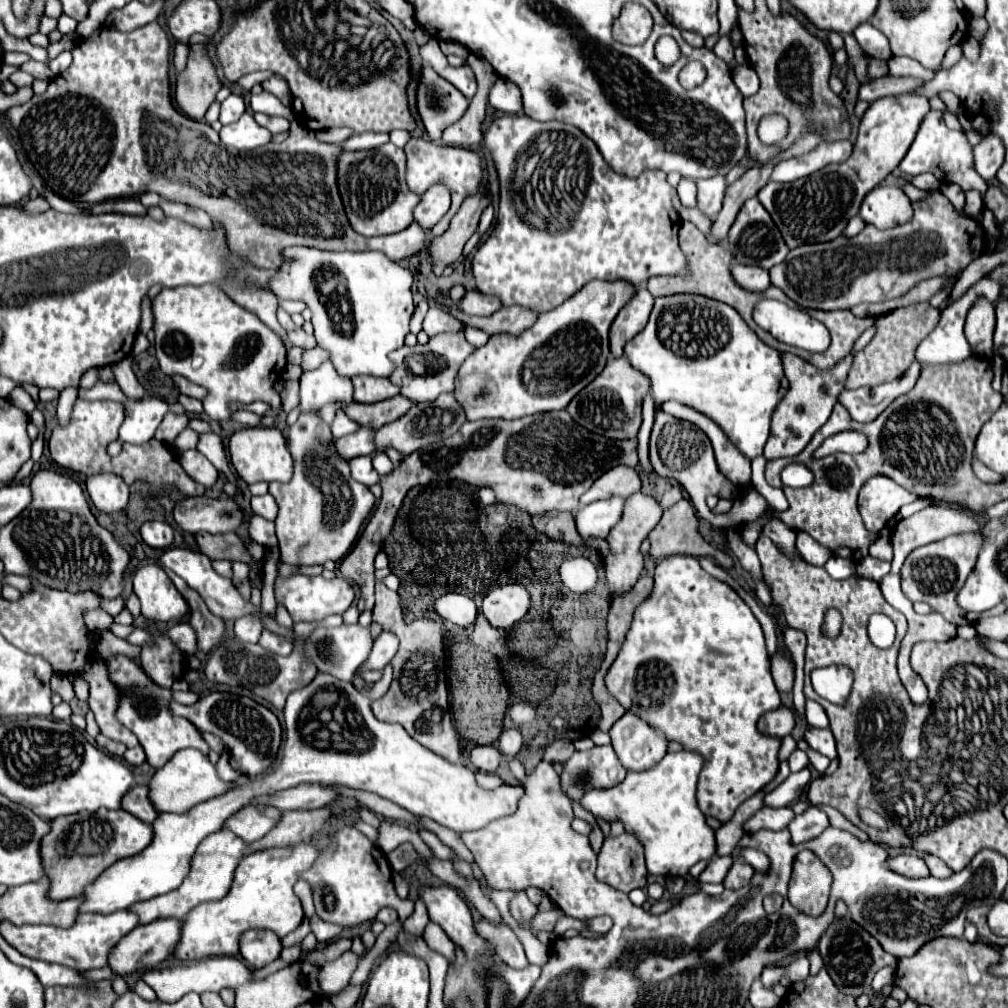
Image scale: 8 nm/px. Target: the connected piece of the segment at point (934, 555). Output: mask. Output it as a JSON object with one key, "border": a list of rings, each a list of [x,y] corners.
{"border":[[[962,532],[962,534],[952,534],[912,550],[900,570],[902,592],[912,602],[930,604],[934,612],[942,614],[950,624],[958,626],[958,616],[964,616],[966,612],[960,606],[956,606],[956,594],[966,582],[970,570],[974,568],[980,548],[982,548],[980,532]]]}

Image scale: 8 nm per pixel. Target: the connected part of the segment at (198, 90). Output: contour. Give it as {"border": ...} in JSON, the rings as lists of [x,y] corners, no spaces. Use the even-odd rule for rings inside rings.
{"border":[[[206,44],[190,46],[188,64],[176,76],[176,104],[192,120],[204,120],[208,106],[222,88]]]}

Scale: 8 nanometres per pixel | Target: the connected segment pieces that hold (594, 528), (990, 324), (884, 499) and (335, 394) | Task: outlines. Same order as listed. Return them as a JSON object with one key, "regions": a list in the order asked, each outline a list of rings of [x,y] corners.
{"regions":[[[[624,498],[598,500],[588,506],[582,506],[574,514],[578,534],[582,538],[606,538],[610,528],[620,520],[624,508]]],[[[980,298],[968,312],[966,318],[966,326],[964,326],[964,334],[966,340],[970,342],[972,354],[974,356],[984,356],[986,360],[992,358],[992,334],[994,334],[994,326],[996,326],[996,316],[994,316],[994,306]]],[[[874,476],[870,478],[858,498],[858,508],[864,518],[864,524],[868,530],[878,532],[888,520],[892,520],[900,506],[914,502],[914,494],[906,488],[898,486],[894,480],[886,476]]],[[[326,360],[316,370],[306,370],[300,378],[300,406],[302,412],[320,410],[328,402],[342,400],[348,404],[352,400],[352,382],[338,374],[334,364]]]]}

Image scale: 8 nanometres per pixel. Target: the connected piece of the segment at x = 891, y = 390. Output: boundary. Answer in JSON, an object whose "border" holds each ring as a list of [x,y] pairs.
{"border":[[[914,362],[904,376],[894,382],[880,384],[874,388],[856,388],[856,390],[842,390],[838,394],[838,402],[846,406],[852,420],[856,422],[870,422],[880,412],[884,412],[898,396],[910,392],[920,376],[920,364]]]}

